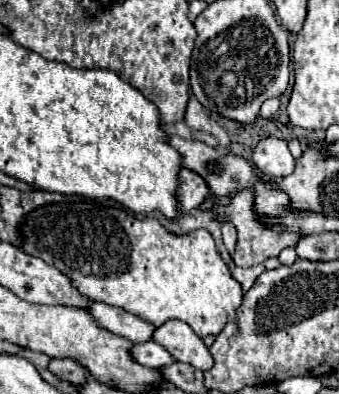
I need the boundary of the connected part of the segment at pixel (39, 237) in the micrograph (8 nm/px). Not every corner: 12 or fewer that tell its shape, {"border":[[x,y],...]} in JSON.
{"border":[[71,200],[23,250],[95,302],[199,338],[237,320],[213,236]]}

